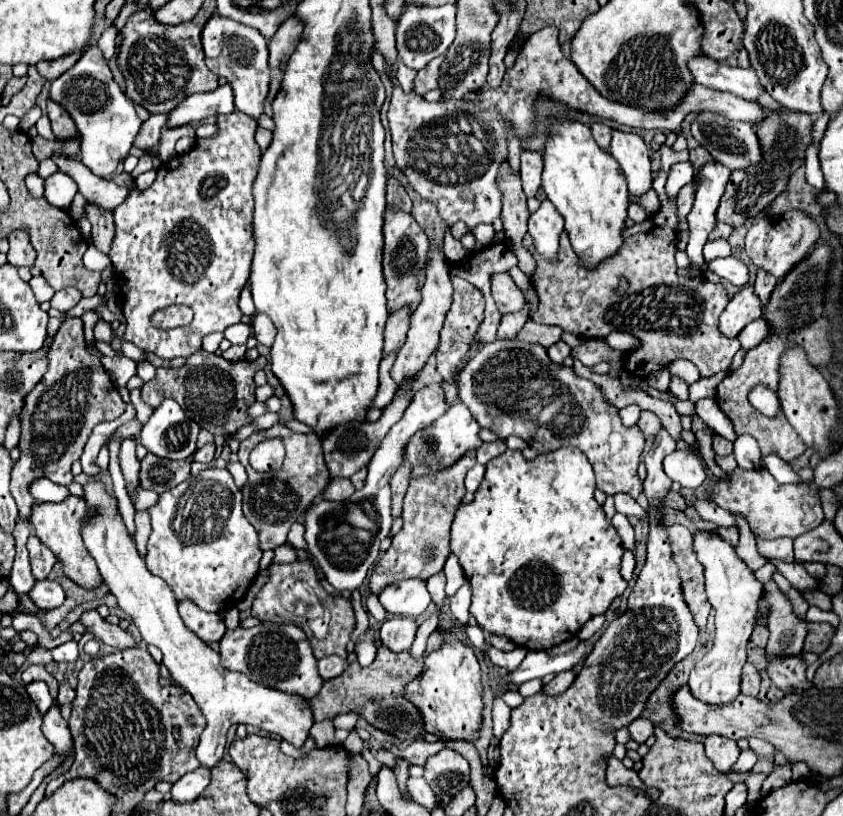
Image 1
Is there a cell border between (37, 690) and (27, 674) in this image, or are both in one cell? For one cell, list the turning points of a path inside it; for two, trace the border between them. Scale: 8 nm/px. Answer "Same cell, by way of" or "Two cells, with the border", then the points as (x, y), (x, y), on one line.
Two cells, with the border (25, 684), (31, 683), (32, 681), (44, 681), (44, 683), (48, 686), (50, 695), (55, 700)

